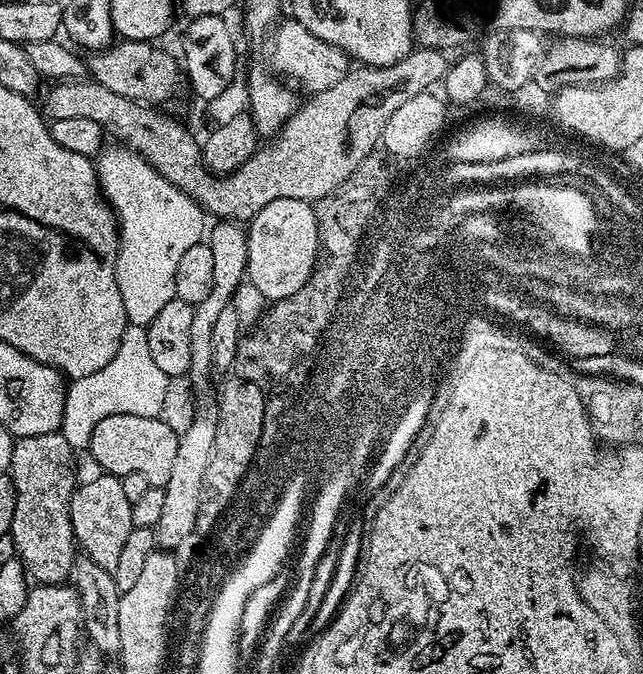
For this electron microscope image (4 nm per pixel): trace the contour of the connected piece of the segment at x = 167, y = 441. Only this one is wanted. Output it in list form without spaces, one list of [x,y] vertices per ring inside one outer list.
[[[110,414],[94,426],[87,451],[92,452],[92,460],[101,473],[122,477],[126,474],[142,474],[153,488],[162,488],[170,482],[174,462],[178,458],[177,429],[172,429],[164,418],[155,416],[135,416],[134,414]]]

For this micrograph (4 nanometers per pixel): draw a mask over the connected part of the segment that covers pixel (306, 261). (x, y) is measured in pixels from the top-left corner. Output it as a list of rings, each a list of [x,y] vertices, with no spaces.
[[[278,198],[278,202],[270,202],[262,206],[262,210],[258,210],[253,220],[247,221],[246,231],[248,233],[247,283],[256,286],[258,293],[262,294],[268,302],[285,300],[292,294],[298,294],[298,290],[306,286],[322,255],[315,207],[307,200]]]

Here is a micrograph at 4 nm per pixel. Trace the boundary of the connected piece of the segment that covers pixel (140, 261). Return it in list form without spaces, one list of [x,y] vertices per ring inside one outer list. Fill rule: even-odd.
[[[120,146],[105,147],[95,161],[95,166],[100,191],[104,193],[104,199],[111,204],[120,230],[120,251],[116,253],[116,285],[122,294],[122,306],[126,306],[129,324],[147,326],[154,322],[154,317],[161,312],[162,306],[166,306],[166,302],[176,299],[174,274],[178,271],[178,262],[182,259],[182,254],[190,250],[190,246],[205,239],[206,213],[181,188],[162,178],[162,174],[158,174],[158,170],[154,170],[154,166],[146,163],[135,150],[125,150]]]

